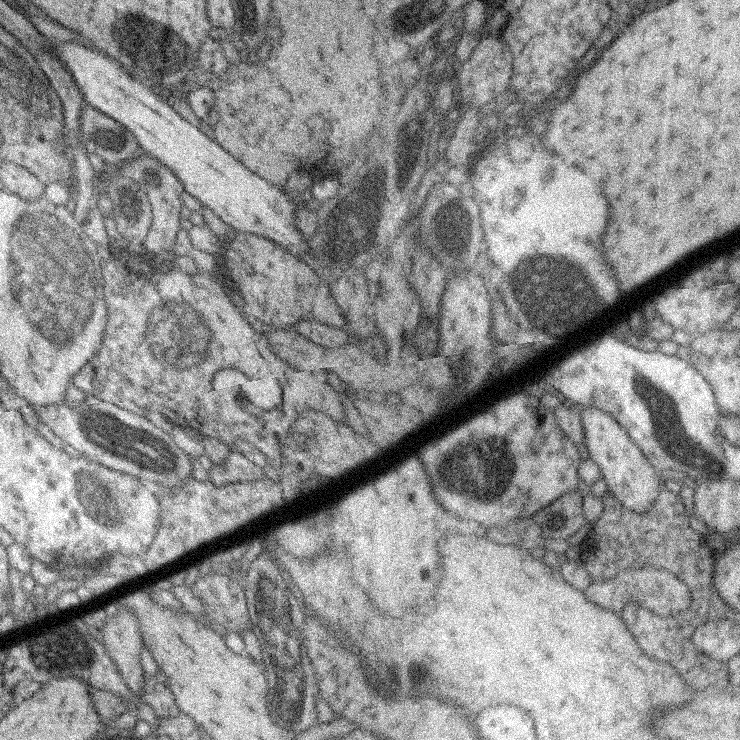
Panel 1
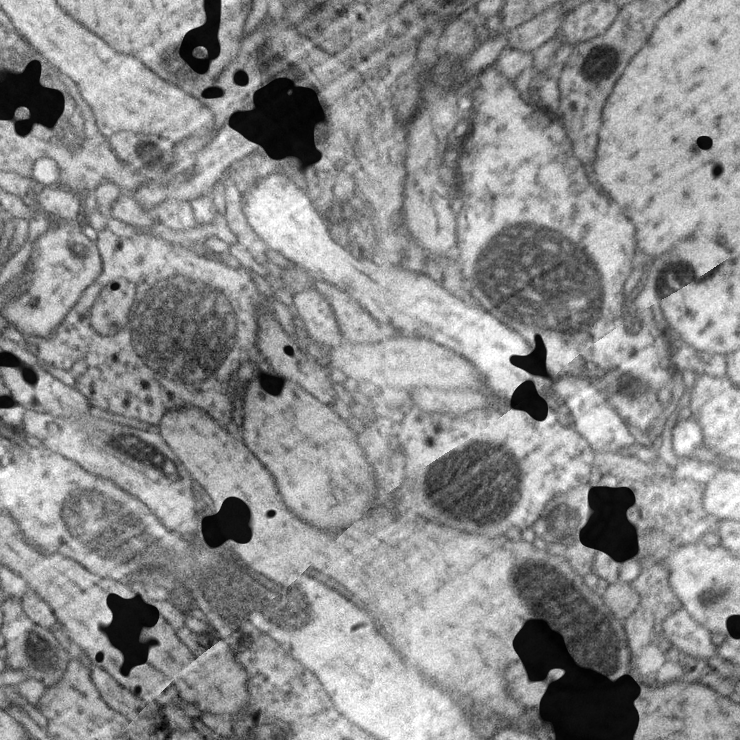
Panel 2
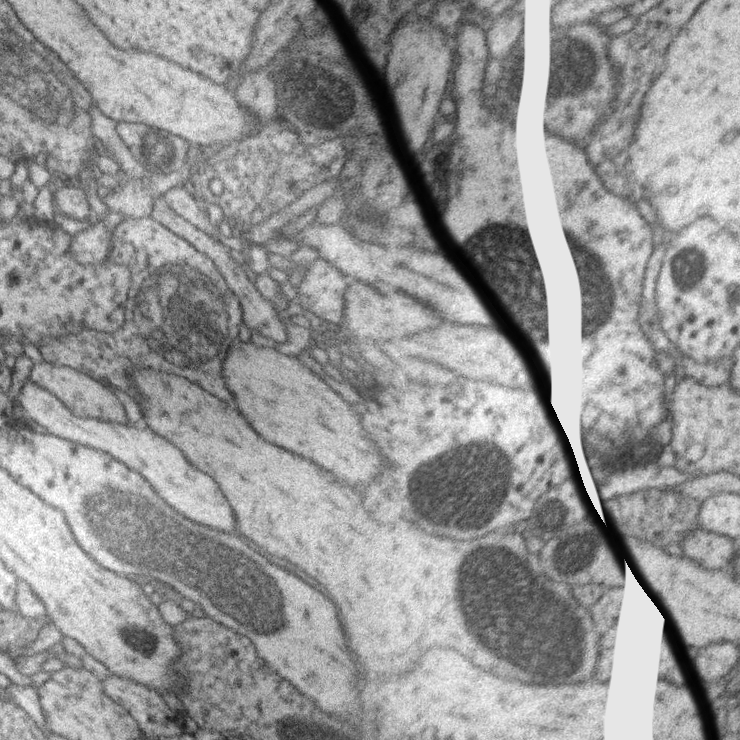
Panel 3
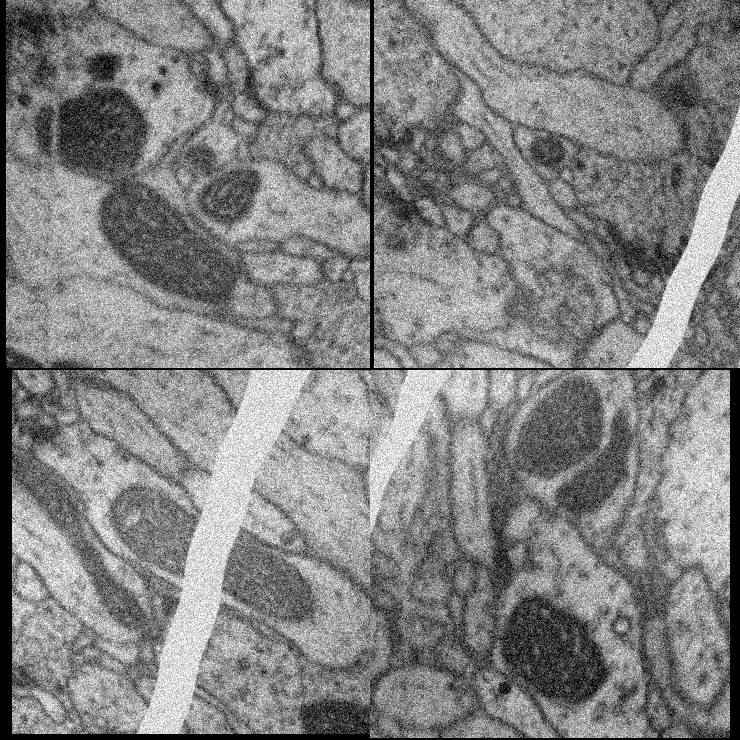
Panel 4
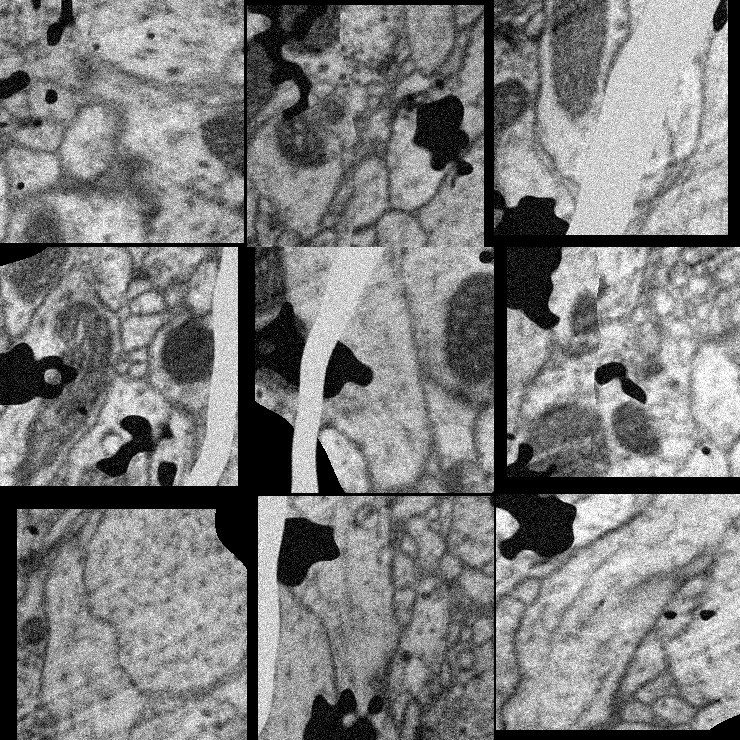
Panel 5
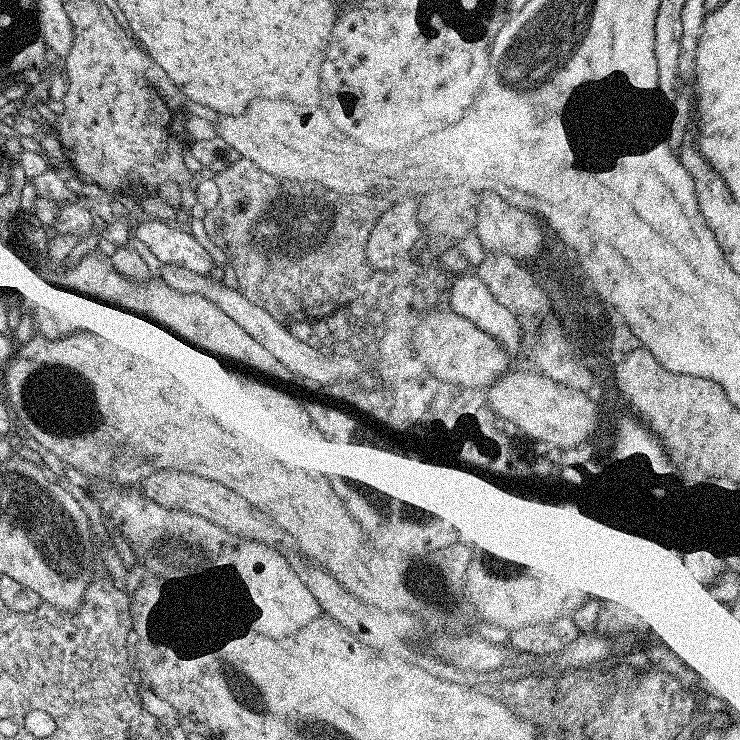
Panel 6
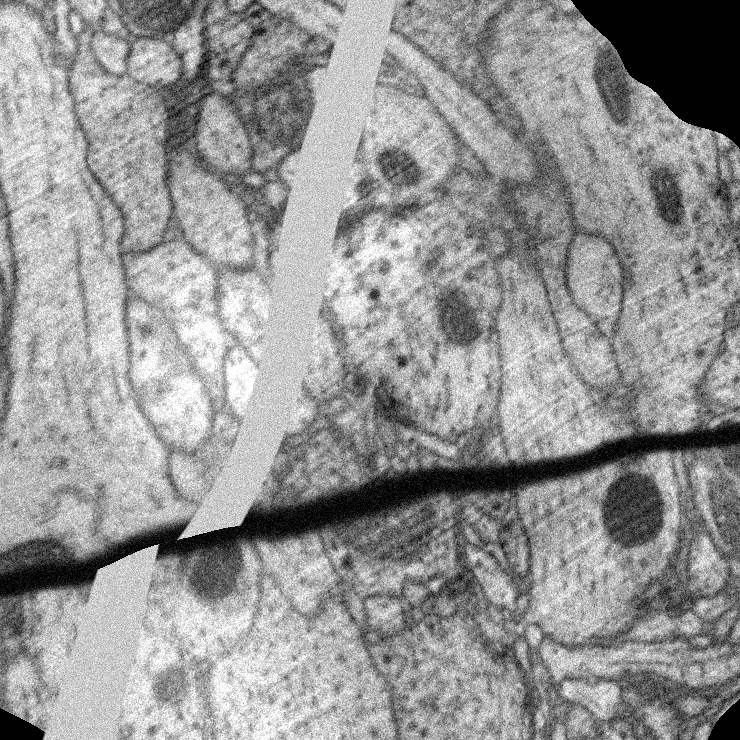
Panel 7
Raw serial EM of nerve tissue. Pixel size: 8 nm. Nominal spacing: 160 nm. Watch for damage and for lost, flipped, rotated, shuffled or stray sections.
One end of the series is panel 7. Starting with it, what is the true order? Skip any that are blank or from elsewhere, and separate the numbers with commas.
7, 6, 5, 4, 3, 2, 1

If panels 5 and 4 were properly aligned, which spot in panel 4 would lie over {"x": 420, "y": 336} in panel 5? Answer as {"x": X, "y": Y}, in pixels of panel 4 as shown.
{"x": 110, "y": 284}

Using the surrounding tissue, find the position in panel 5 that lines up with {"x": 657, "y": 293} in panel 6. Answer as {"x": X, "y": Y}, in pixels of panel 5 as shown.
{"x": 585, "y": 578}

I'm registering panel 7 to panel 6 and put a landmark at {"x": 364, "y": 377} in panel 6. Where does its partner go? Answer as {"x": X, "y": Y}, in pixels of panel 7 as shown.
{"x": 399, "y": 408}

